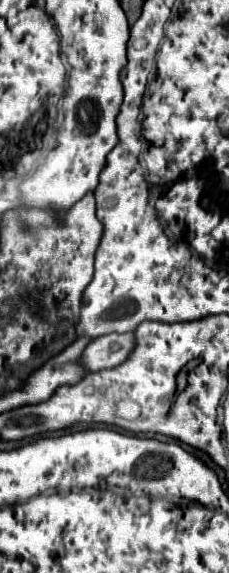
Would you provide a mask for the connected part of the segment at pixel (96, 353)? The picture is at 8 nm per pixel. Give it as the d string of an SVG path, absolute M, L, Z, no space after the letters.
M133 333L123 335L105 335L93 339L79 357L79 365L87 373L95 373L101 369L111 369L127 359L133 349Z

